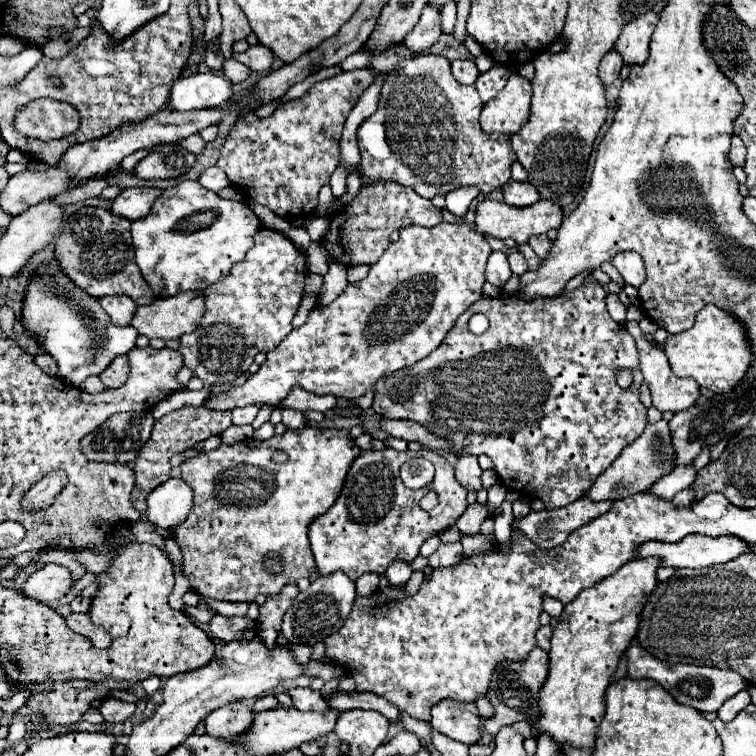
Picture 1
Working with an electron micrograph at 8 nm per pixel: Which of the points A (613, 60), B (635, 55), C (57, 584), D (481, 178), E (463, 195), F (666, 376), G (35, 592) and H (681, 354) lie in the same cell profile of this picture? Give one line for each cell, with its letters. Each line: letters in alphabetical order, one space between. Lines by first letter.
A
B
C G
D
E
F
H

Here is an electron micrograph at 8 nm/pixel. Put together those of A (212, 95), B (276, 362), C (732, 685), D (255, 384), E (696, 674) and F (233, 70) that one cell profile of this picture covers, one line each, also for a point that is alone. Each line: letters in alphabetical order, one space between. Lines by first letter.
A
B D
C E
F

